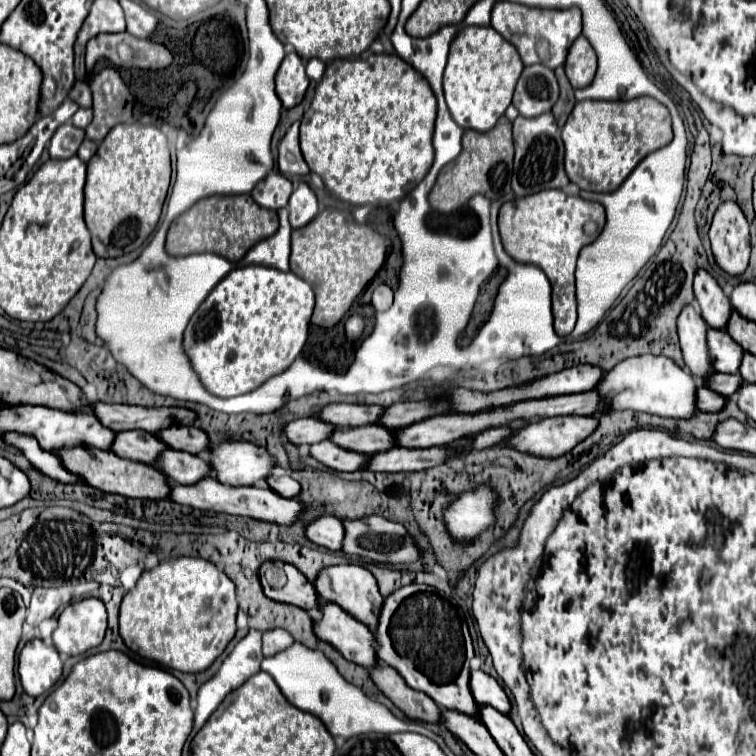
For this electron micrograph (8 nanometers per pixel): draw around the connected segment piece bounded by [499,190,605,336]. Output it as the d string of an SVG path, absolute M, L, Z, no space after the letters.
M541 190L525 198L509 200L499 212L499 232L505 252L517 262L527 262L539 266L551 286L553 286L553 316L555 332L559 336L569 336L577 320L577 300L575 300L575 262L579 250L595 240L597 234L587 236L583 232L585 222L597 222L599 230L605 224L605 208L599 202L589 202L579 196L569 196L563 190Z

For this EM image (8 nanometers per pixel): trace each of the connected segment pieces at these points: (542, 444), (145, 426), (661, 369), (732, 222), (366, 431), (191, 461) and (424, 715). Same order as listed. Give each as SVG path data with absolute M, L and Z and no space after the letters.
M553 416L523 426L505 444L527 454L557 458L583 442L595 428L595 416Z
M91 402L89 410L107 424L109 430L145 430L145 432L159 432L171 424L191 424L195 414L187 408L143 408L143 406L127 406L127 404L105 404L105 402Z
M643 354L619 362L605 374L605 380L601 380L597 392L601 392L601 398L611 406L611 410L635 410L679 420L689 420L689 416L697 412L697 384L693 376L687 372L687 368L679 368L667 356Z
M727 200L717 208L709 228L709 240L715 262L723 272L741 276L747 270L749 224L733 200Z
M361 426L361 428L335 428L329 440L341 448L359 454L375 454L393 448L393 434L383 426Z
M171 448L157 458L155 466L159 472L165 472L165 476L173 480L173 484L195 484L211 472L211 468L201 456Z
M375 664L369 668L369 678L377 684L377 688L411 720L423 722L439 722L439 708L423 696L421 692L413 692L405 680L401 680L399 672L393 672L387 664Z

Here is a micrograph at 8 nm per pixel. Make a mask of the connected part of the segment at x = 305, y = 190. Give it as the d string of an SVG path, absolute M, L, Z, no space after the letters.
M301 182L297 190L291 194L287 208L289 208L289 222L293 228L303 228L319 214L317 196L305 182Z

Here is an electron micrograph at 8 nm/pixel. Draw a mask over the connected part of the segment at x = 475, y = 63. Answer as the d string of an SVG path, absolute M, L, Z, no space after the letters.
M465 26L451 42L443 90L449 112L459 126L485 126L491 130L511 104L515 84L523 72L517 48L491 26Z

